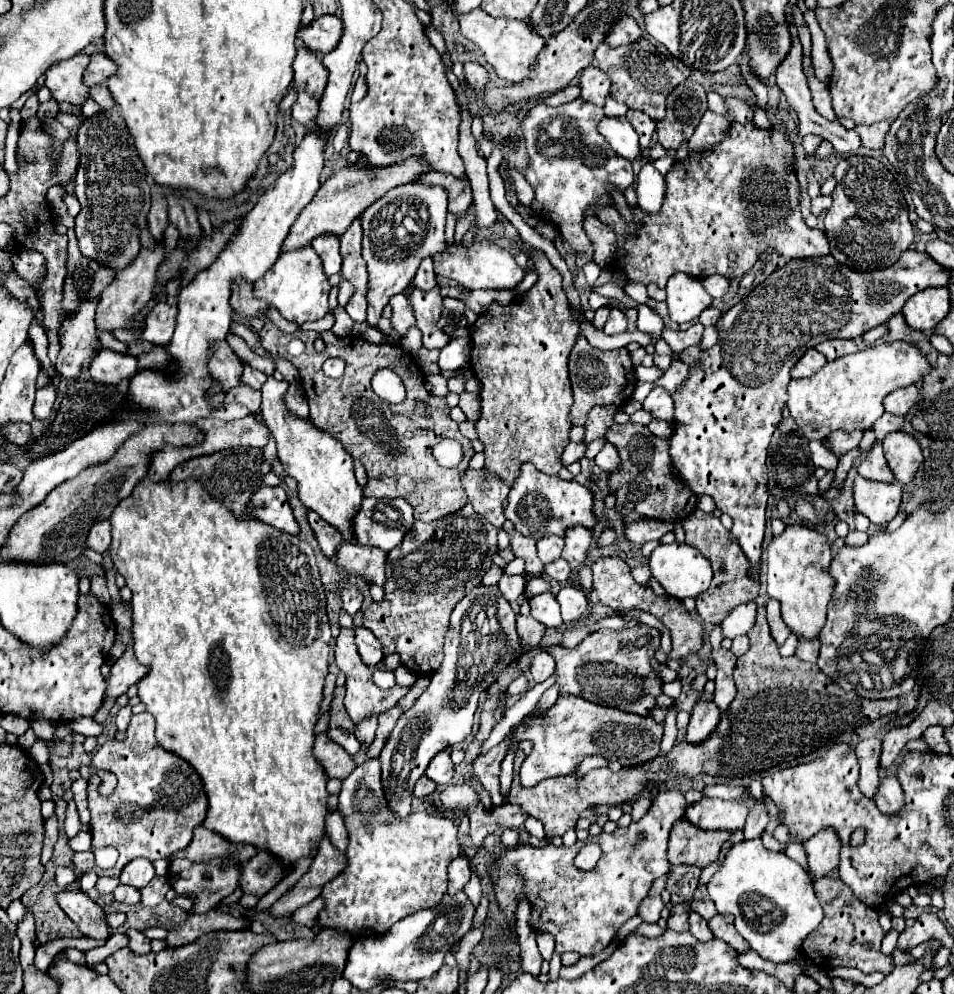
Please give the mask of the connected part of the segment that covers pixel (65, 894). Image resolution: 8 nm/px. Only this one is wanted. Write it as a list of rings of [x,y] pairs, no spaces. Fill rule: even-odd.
[[[78,889],[60,891],[58,903],[86,937],[102,939],[102,941],[110,937],[110,927],[108,927],[104,909],[98,903],[94,903],[88,895],[84,895],[82,891]]]

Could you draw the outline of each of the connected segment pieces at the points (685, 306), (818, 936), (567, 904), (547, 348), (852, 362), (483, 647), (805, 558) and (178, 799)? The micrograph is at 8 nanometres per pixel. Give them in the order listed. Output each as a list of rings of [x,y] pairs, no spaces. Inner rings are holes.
[[[674,273],[668,279],[666,305],[674,323],[688,323],[696,319],[706,307],[710,307],[710,303],[712,297],[706,293],[698,279],[682,273]]]
[[[822,877],[814,881],[816,895],[824,909],[822,923],[804,939],[802,953],[808,955],[820,969],[832,969],[832,967],[856,967],[862,973],[884,973],[890,975],[894,969],[892,955],[884,955],[880,951],[880,943],[884,937],[884,931],[878,923],[876,909],[866,907],[862,901],[854,899],[854,893],[840,881]]]
[[[662,791],[652,801],[648,813],[626,829],[618,827],[614,833],[576,841],[572,847],[562,845],[536,849],[528,843],[504,847],[488,871],[498,907],[508,919],[506,929],[512,931],[512,927],[516,927],[518,901],[524,897],[532,907],[530,929],[534,933],[554,935],[558,955],[566,951],[574,951],[578,955],[600,953],[610,945],[618,929],[638,913],[638,907],[648,895],[654,879],[670,871],[670,861],[666,857],[670,829],[684,817],[684,809],[686,799],[680,791]],[[586,843],[598,843],[602,847],[602,857],[592,871],[582,871],[574,865],[578,849]]]
[[[542,251],[534,255],[534,269],[538,271],[538,281],[528,291],[522,303],[510,303],[506,307],[492,305],[474,323],[472,331],[472,357],[470,365],[476,379],[482,383],[480,389],[480,419],[476,421],[478,439],[484,443],[486,469],[498,475],[508,487],[514,485],[522,463],[536,465],[538,471],[546,475],[558,475],[562,469],[560,451],[570,443],[570,409],[572,409],[572,389],[568,379],[568,355],[576,343],[580,325],[572,313],[566,293],[562,291],[562,277],[552,267]]]
[[[876,341],[864,349],[842,355],[826,363],[818,373],[806,379],[792,379],[788,385],[788,409],[808,439],[822,441],[834,429],[866,431],[884,413],[884,397],[900,387],[918,383],[932,373],[932,365],[918,345],[908,341]]]
[[[480,585],[454,607],[446,633],[442,667],[432,675],[430,685],[416,699],[414,707],[398,719],[378,757],[382,763],[386,799],[390,799],[390,805],[398,815],[410,813],[414,783],[424,775],[434,755],[470,735],[480,695],[486,693],[520,655],[524,655],[524,645],[516,631],[514,611],[500,595],[498,587]]]
[[[800,523],[794,527],[788,525],[786,531],[768,545],[768,595],[782,603],[782,619],[800,639],[818,639],[826,623],[826,607],[834,591],[834,579],[828,575],[830,561],[832,551],[828,539]]]
[[[150,713],[132,715],[126,729],[124,741],[106,741],[94,753],[90,765],[96,769],[106,767],[118,777],[118,787],[112,797],[98,795],[98,775],[88,779],[88,809],[90,809],[90,829],[94,835],[94,845],[112,845],[120,851],[120,859],[112,869],[100,869],[94,863],[94,853],[74,853],[72,863],[80,873],[96,871],[100,877],[120,877],[126,863],[136,857],[146,857],[150,861],[166,859],[170,853],[180,851],[190,845],[192,831],[206,817],[206,793],[196,771],[178,755],[162,749],[154,737],[154,717]]]

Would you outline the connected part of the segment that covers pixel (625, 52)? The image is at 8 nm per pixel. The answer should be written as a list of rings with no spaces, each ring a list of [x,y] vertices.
[[[640,39],[622,47],[610,47],[602,43],[602,47],[598,47],[596,51],[596,59],[600,63],[600,69],[612,81],[610,95],[618,103],[626,103],[630,109],[644,111],[656,121],[666,117],[666,99],[670,91],[686,81],[686,75],[676,67],[676,61],[668,53],[668,49],[652,39]]]

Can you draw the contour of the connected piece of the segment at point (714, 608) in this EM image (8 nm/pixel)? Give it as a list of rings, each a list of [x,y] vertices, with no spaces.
[[[696,509],[694,513],[690,513],[682,521],[682,527],[686,531],[686,543],[696,547],[704,557],[708,557],[712,563],[712,569],[714,569],[712,585],[696,597],[696,611],[702,617],[702,621],[706,621],[706,623],[712,623],[712,625],[722,623],[734,607],[752,601],[754,595],[758,597],[760,583],[752,581],[748,577],[746,555],[742,555],[738,541],[734,539],[734,535],[728,529],[724,529],[724,525],[720,523],[718,517],[714,517],[712,513],[704,513],[704,511]]]

